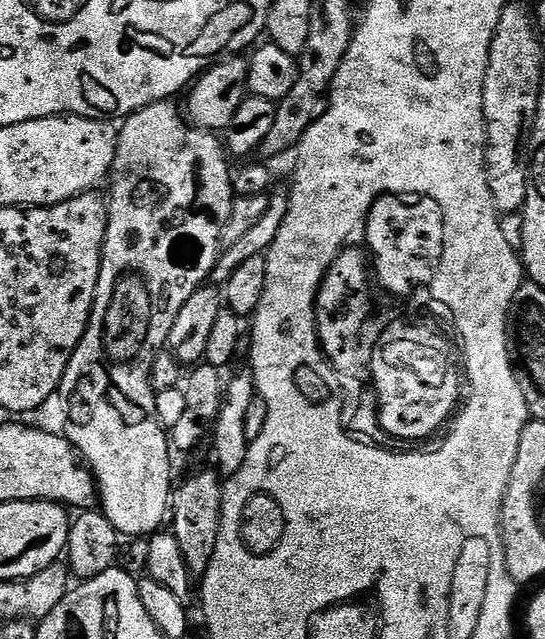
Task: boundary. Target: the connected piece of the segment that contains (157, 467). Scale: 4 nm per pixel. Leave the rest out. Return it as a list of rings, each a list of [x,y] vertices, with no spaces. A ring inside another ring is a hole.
[[[172,99],[160,100],[157,104],[147,106],[138,112],[132,112],[130,116],[124,117],[123,123],[120,125],[118,131],[118,152],[115,154],[111,171],[113,189],[107,192],[109,225],[105,231],[105,244],[101,248],[101,269],[99,270],[99,282],[95,290],[93,312],[89,315],[89,325],[83,334],[83,338],[76,350],[73,351],[73,357],[69,360],[69,365],[63,374],[59,389],[59,400],[65,403],[65,429],[63,429],[63,435],[66,440],[73,443],[82,461],[91,469],[93,479],[97,482],[100,511],[105,513],[105,517],[111,522],[111,526],[115,526],[115,530],[122,537],[142,536],[142,538],[148,538],[164,525],[161,524],[164,520],[166,523],[167,513],[171,508],[171,493],[175,488],[173,460],[169,457],[169,452],[171,453],[171,436],[167,429],[161,425],[159,418],[155,414],[157,393],[153,390],[151,370],[153,369],[155,358],[168,345],[171,326],[175,326],[175,318],[179,318],[179,310],[183,310],[183,306],[187,301],[213,275],[213,267],[217,265],[218,259],[223,252],[221,236],[223,240],[229,227],[229,219],[233,216],[233,202],[235,199],[233,172],[231,167],[229,168],[230,157],[227,155],[226,145],[222,141],[220,144],[217,141],[220,139],[214,133],[206,132],[203,128],[194,128],[192,123],[183,115],[182,109],[180,112],[173,103]]]

